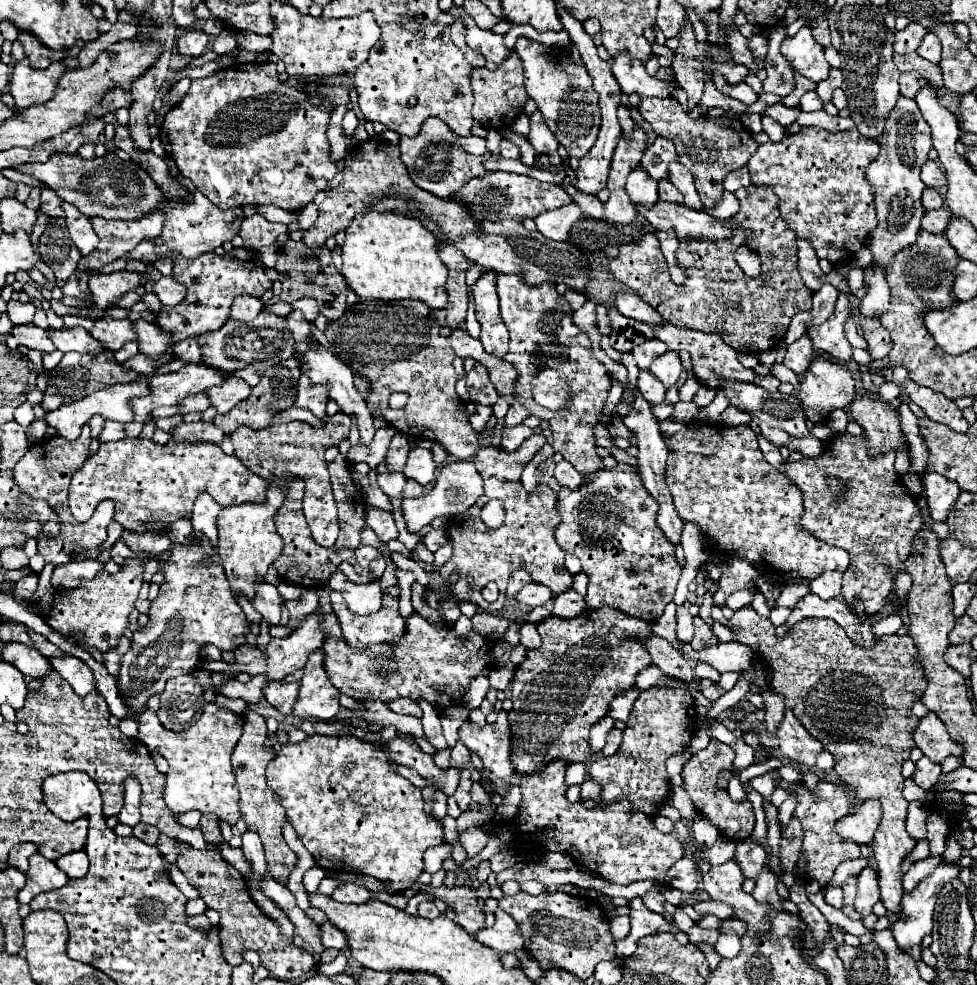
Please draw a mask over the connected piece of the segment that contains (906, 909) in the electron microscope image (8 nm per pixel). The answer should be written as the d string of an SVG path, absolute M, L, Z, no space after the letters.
M941 861L939 867L937 867L931 875L927 875L927 879L923 879L923 883L919 883L919 885L915 887L915 891L903 895L903 915L905 915L907 919L897 919L891 931L893 931L893 935L895 935L897 945L899 945L901 949L905 949L915 961L921 959L921 951L919 951L921 939L931 933L931 927L933 927L931 915L933 915L933 907L935 907L937 895L939 895L939 891L941 891L951 879L959 877L959 869L961 869L961 865L957 865L957 863Z

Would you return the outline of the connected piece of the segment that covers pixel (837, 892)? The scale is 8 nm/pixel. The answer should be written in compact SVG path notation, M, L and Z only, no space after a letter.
M827 887L825 889L825 901L833 907L843 907L843 891L839 887Z

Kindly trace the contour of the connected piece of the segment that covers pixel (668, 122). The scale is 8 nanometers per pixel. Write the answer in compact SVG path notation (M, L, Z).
M673 97L643 99L639 105L639 113L645 121L651 123L657 135L673 141L677 149L677 161L693 173L695 187L701 195L703 205L707 207L711 207L711 203L715 203L715 199L719 199L719 195L723 193L723 181L727 173L745 165L759 147L753 141L753 135L743 129L745 125L739 119L733 119L733 117L691 119Z

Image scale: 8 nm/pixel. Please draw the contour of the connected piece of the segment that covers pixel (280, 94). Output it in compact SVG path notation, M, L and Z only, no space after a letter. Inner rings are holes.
M233 63L191 83L187 95L165 115L159 139L179 171L219 209L275 205L295 211L311 203L337 173L335 161L329 159L329 141L325 137L329 119L331 111L311 107L303 91L279 81L275 63Z

